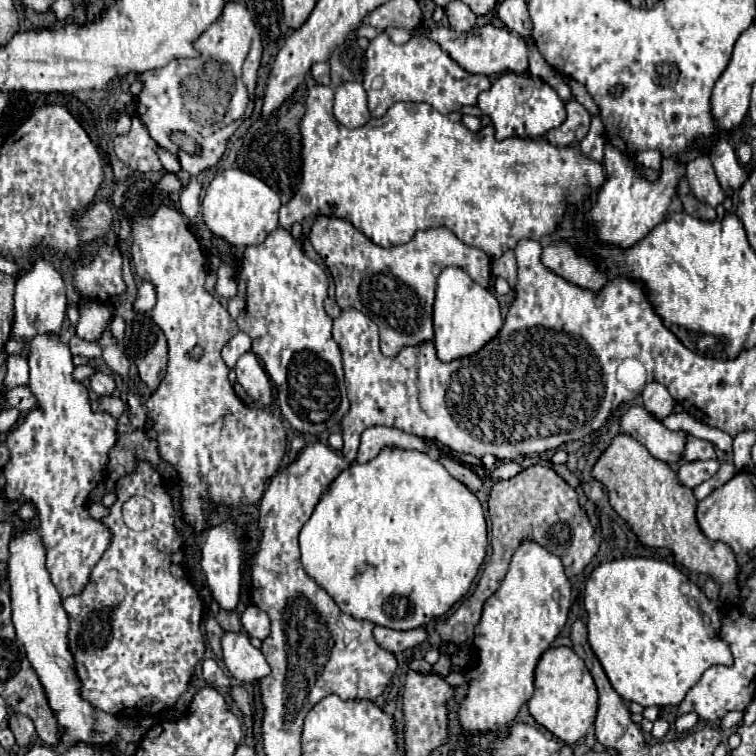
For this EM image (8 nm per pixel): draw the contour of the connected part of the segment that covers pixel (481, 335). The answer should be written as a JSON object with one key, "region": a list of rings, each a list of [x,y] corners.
{"region":[[[447,266],[441,270],[435,288],[433,304],[433,328],[435,328],[435,348],[441,362],[451,362],[455,358],[471,356],[479,352],[503,326],[499,304],[495,296],[483,286],[475,284],[461,268]]]}

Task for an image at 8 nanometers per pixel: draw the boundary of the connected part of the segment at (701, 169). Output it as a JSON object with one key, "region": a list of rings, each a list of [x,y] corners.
{"region":[[[697,156],[687,164],[687,182],[695,198],[713,208],[725,200],[709,156]]]}

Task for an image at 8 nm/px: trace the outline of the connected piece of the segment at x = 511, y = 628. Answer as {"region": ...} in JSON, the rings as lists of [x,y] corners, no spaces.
{"region":[[[523,540],[515,550],[501,588],[487,600],[481,622],[475,626],[479,664],[469,672],[469,694],[459,708],[467,732],[501,730],[509,724],[521,704],[533,694],[535,668],[543,652],[559,636],[571,606],[571,582],[557,554],[533,540]]]}

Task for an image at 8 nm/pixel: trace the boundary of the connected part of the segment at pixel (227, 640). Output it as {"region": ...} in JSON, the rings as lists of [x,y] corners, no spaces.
{"region":[[[225,632],[221,648],[227,670],[241,682],[253,682],[271,672],[263,654],[251,646],[249,636],[243,632]]]}

